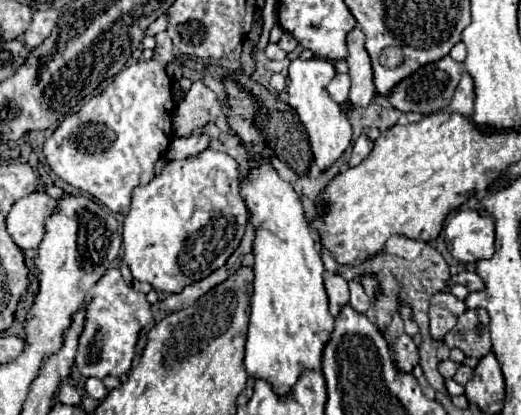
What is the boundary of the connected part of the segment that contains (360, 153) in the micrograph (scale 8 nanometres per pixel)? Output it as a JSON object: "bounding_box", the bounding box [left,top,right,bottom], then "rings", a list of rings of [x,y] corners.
{"bounding_box":[350,134,374,166],"rings":[[[362,134],[362,136],[356,140],[356,144],[354,144],[352,158],[350,158],[350,166],[356,166],[356,164],[360,164],[362,160],[366,160],[366,158],[370,156],[372,148],[374,148],[374,140],[370,140],[366,134]]]}

